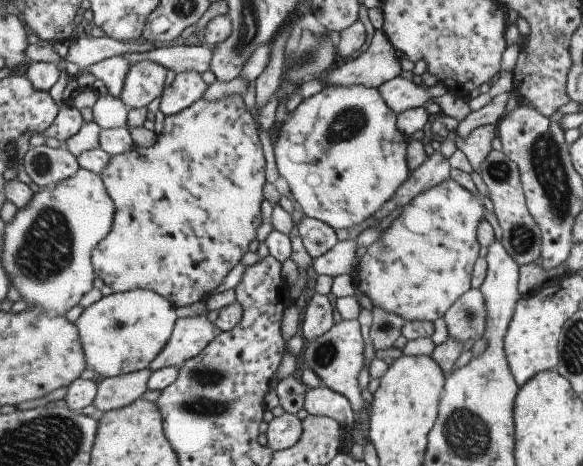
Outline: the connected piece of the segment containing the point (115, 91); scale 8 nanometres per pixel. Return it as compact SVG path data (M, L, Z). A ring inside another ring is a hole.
M114 56L78 71L76 78L80 77L82 73L92 73L94 77L104 82L108 88L108 94L118 99L124 89L124 81L130 67L131 63L124 57Z

